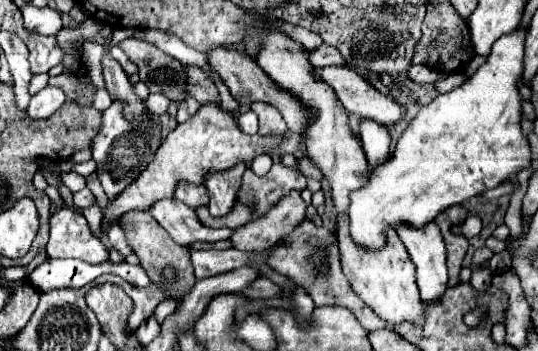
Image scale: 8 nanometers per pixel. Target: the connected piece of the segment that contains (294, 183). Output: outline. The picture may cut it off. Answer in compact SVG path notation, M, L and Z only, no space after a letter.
M276 162L276 164L270 168L270 172L268 172L266 176L262 176L262 178L258 178L258 176L248 168L248 170L244 172L244 176L242 176L242 186L240 186L240 190L238 190L238 196L236 196L236 202L234 202L230 214L222 216L222 218L212 218L212 214L208 212L208 206L198 206L196 214L198 214L200 222L202 222L204 226L208 226L208 228L240 228L240 226L252 222L252 220L264 216L272 206L276 206L276 202L278 202L282 196L290 194L292 190L302 192L304 188L306 188L306 178L304 178L298 170L286 168L286 166L282 166L280 162Z

